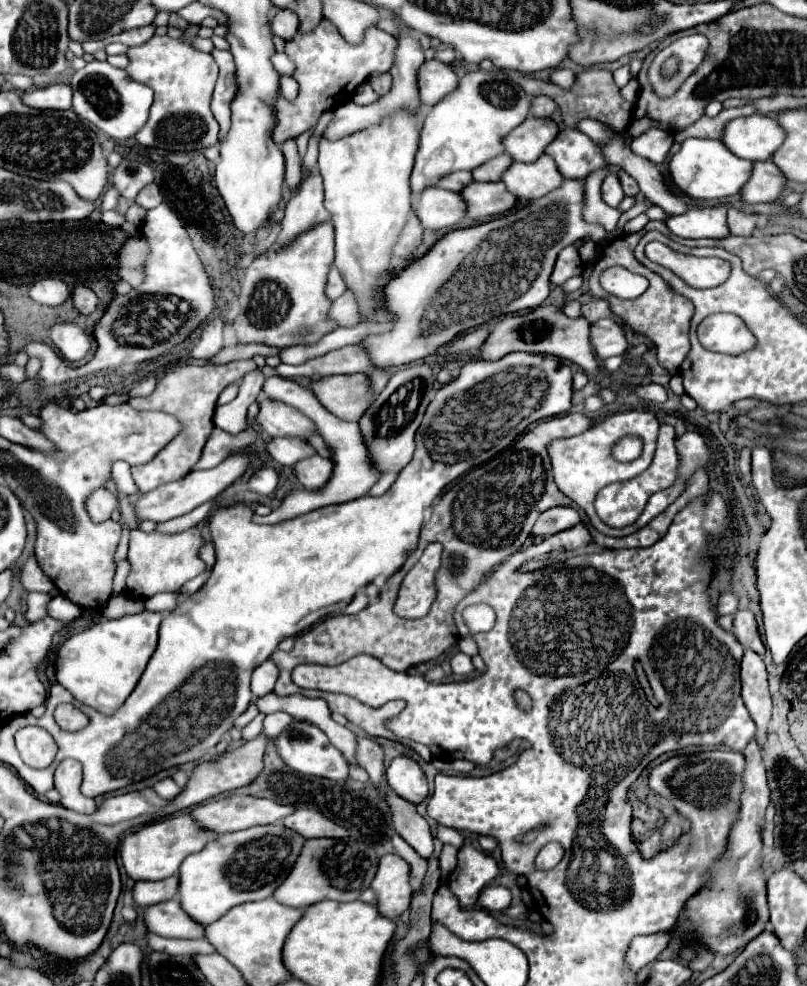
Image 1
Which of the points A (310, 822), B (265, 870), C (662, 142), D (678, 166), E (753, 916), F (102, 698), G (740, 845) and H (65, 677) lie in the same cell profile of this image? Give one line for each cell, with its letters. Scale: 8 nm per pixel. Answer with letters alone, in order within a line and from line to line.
A
B
C
D
E G
F H

